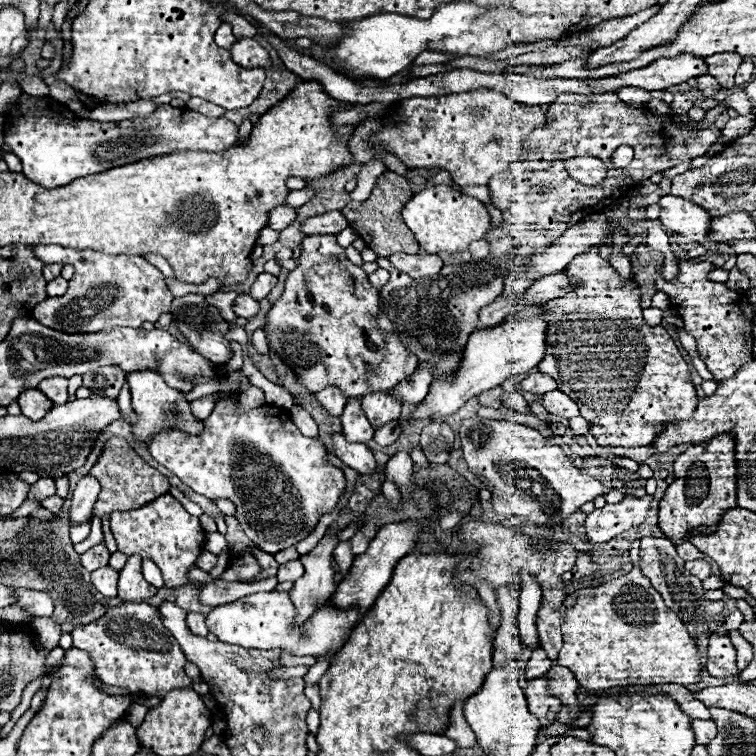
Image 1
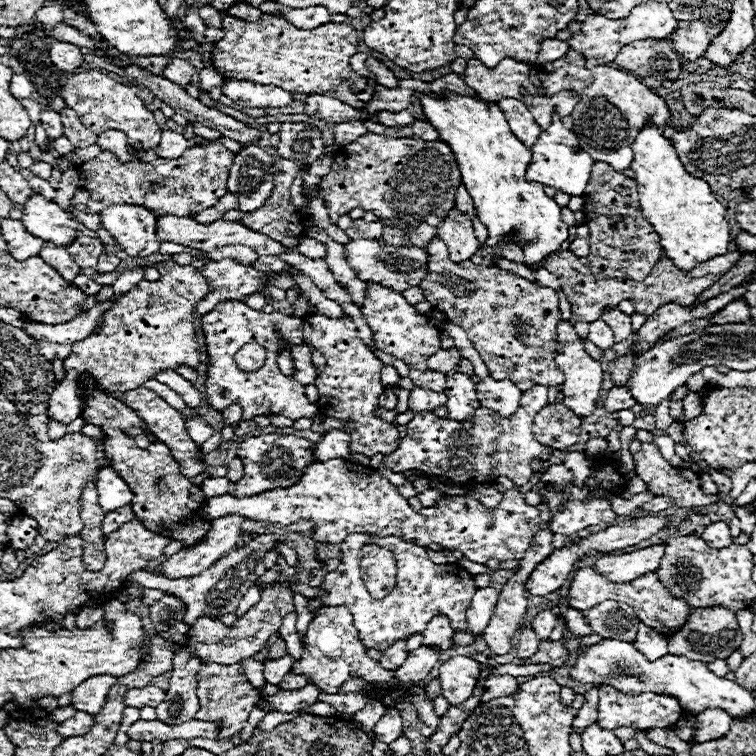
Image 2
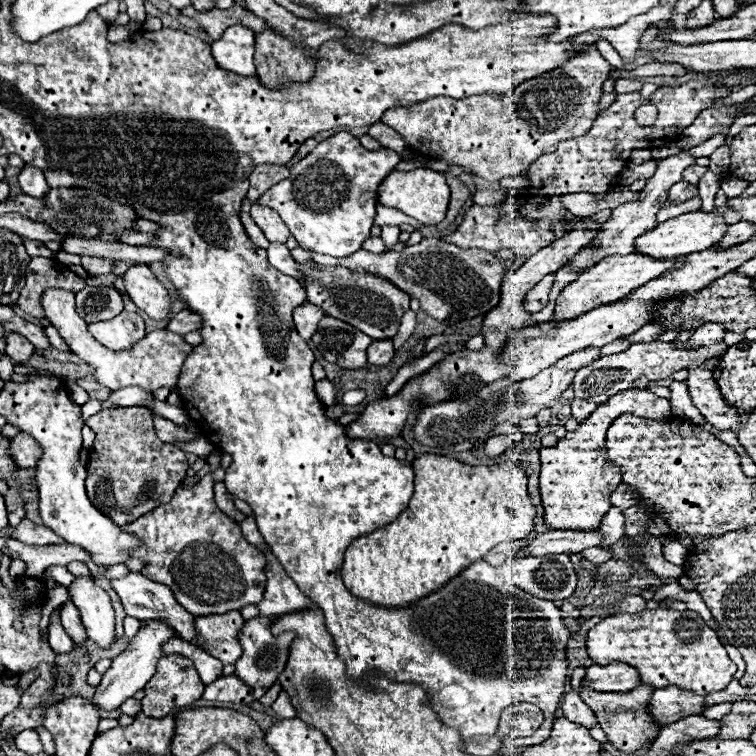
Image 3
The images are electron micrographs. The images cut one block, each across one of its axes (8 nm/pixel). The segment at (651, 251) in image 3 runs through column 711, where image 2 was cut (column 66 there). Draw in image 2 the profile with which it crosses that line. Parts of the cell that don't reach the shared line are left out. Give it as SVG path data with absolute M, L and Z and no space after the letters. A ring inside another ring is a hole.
M34 194L22 212L24 228L28 228L28 232L32 232L32 236L36 238L66 248L80 236L80 232L72 228L74 220L70 218L70 214L64 212L56 202L50 202L40 194Z

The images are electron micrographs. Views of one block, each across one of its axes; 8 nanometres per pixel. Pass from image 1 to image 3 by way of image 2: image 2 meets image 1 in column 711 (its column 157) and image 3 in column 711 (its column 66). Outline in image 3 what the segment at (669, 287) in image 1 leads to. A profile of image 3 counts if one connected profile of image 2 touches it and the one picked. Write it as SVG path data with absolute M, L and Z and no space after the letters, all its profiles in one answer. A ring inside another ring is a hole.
M706 360L704 364L696 364L696 368L690 368L686 380L688 392L694 406L712 426L722 430L734 430L740 426L740 414L736 410L728 410L728 404L724 402L718 384L712 380L714 366L716 360Z

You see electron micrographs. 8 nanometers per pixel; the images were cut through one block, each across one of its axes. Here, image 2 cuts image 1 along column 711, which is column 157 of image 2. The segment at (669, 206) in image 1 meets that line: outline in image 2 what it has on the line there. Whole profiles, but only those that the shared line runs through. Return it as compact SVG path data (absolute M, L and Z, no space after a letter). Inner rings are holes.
M114 204L100 212L102 226L116 238L116 242L130 256L150 256L158 252L156 222L158 216L144 206Z

